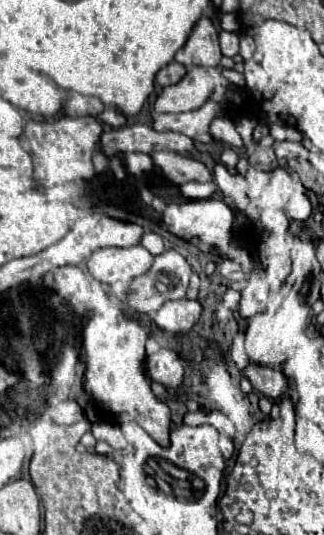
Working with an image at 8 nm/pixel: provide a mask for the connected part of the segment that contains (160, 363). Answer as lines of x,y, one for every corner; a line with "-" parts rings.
161,348
159,352
147,356
147,372
151,380
167,388
177,388
183,380
181,360
173,350
167,350
167,348

